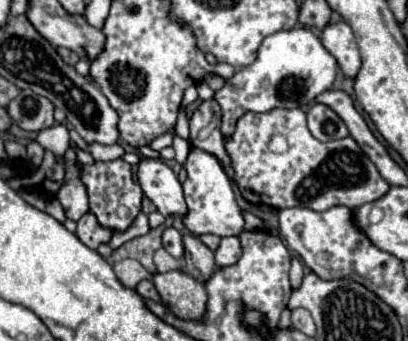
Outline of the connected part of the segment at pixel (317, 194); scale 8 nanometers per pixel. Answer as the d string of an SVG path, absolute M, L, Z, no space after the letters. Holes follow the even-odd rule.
M272 109L266 113L244 113L238 119L234 135L224 137L224 147L232 161L234 181L238 183L242 197L252 205L262 203L278 211L286 207L308 207L314 211L326 211L336 205L346 205L356 209L364 203L380 199L390 189L386 179L380 177L376 165L364 155L364 151L358 147L358 143L352 137L344 137L328 143L314 139L306 127L306 113L302 109ZM276 135L284 137L288 143L288 149L284 153L270 151L270 141Z

